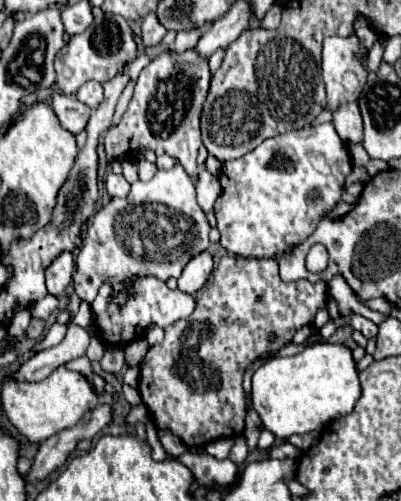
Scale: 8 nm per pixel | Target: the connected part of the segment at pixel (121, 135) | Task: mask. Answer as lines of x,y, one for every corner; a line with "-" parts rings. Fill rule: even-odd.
193,48
185,52
165,50
157,58
153,58
139,74
133,98
127,112
123,114
123,120
119,122
119,126
111,126
105,134
103,144
107,158
117,162
131,160
137,156
139,148
145,146
157,156
172,154
175,160
185,166
188,174
197,178
197,155
199,146
203,144
199,118
211,84
211,72
207,62
209,60
201,60
201,56
193,52
-
152,140
159,140
161,143
154,144

